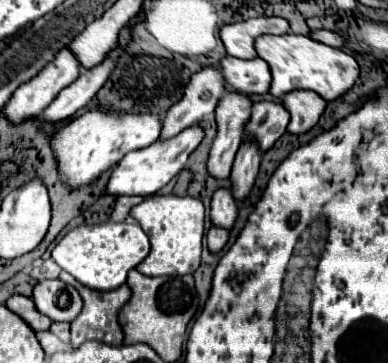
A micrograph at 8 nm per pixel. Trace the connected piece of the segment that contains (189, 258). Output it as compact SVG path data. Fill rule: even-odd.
M154 195L136 205L130 215L140 223L152 243L150 255L136 267L142 275L186 275L194 273L200 267L200 251L204 237L204 205L200 199Z

